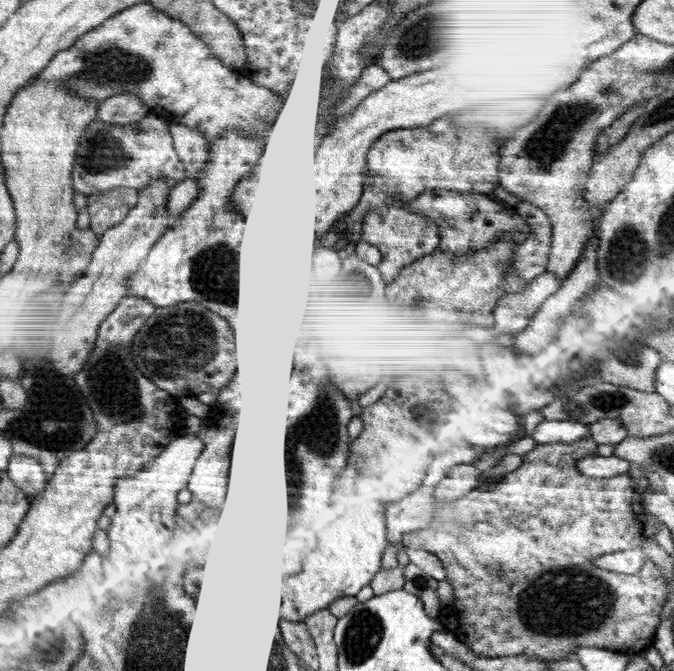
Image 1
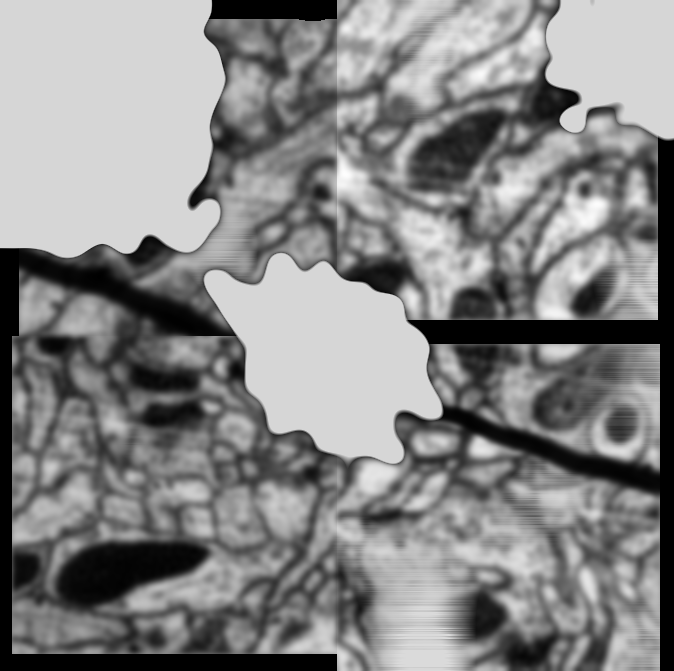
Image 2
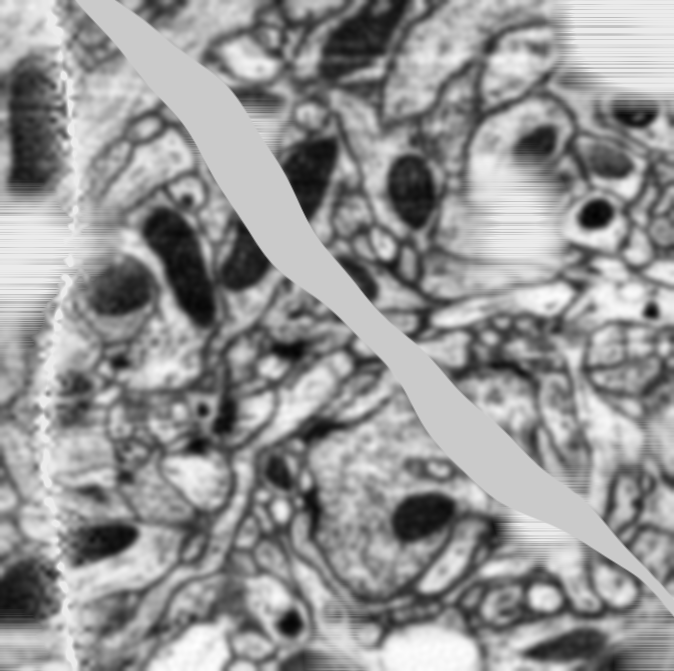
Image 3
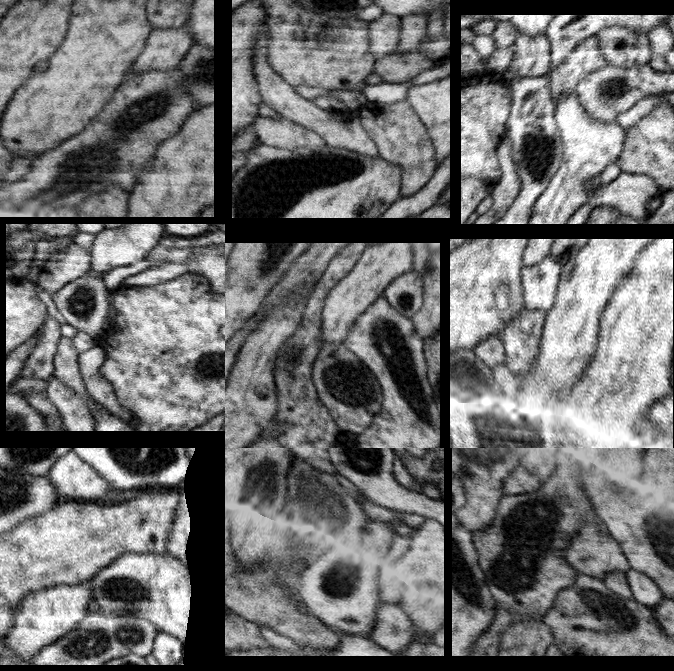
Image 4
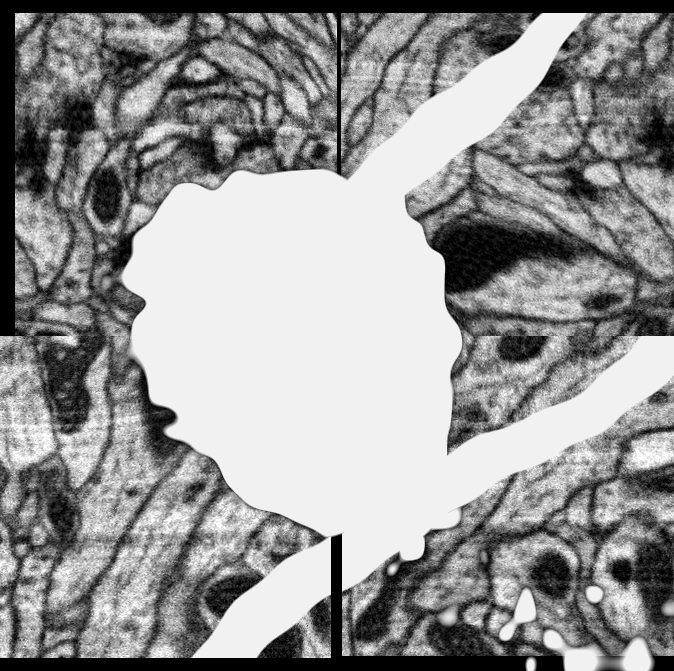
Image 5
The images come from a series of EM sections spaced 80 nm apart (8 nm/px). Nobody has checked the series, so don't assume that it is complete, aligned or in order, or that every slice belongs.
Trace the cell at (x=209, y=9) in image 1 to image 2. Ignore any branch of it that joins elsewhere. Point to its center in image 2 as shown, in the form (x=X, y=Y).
(x=248, y=33)

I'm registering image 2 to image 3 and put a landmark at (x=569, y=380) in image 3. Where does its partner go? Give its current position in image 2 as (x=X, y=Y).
(x=579, y=540)

